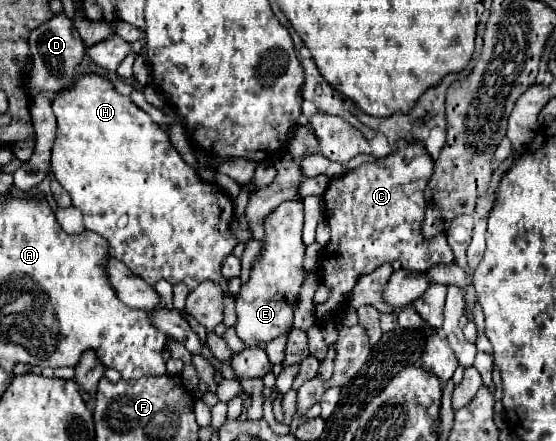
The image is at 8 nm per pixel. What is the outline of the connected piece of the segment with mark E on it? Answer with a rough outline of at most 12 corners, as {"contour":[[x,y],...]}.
{"contour":[[301,200],[265,218],[235,298],[249,348],[293,328],[307,246]]}

